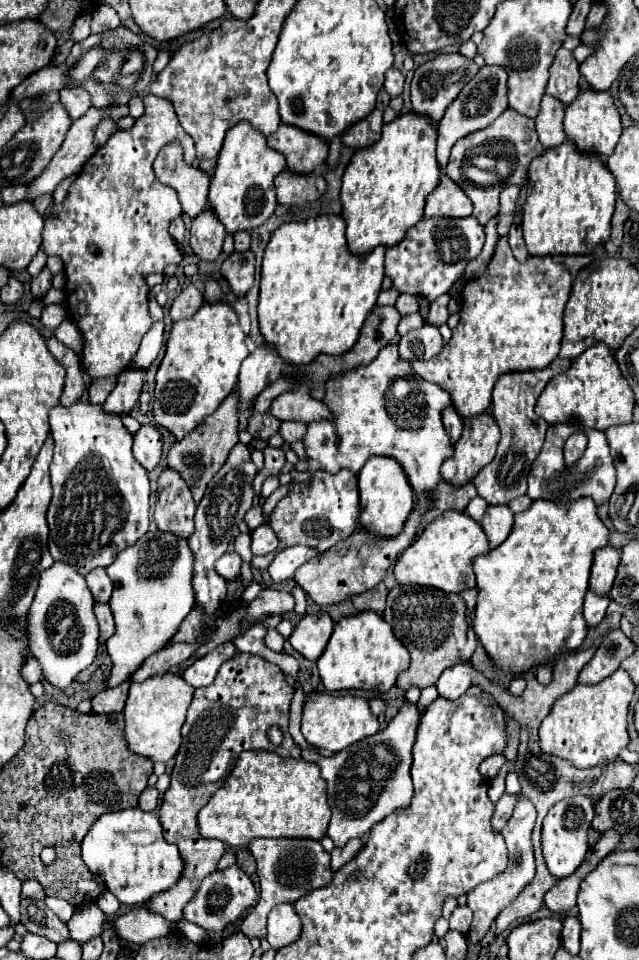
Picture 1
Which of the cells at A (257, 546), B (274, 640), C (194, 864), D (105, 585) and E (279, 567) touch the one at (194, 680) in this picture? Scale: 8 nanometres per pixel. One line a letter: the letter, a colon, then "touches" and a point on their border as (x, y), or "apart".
A: apart
B: apart
C: touches (213, 680)
D: apart
E: apart

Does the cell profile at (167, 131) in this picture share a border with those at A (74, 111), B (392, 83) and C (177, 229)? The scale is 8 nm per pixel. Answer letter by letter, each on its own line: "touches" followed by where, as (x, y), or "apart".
A: apart
B: apart
C: touches (170, 233)

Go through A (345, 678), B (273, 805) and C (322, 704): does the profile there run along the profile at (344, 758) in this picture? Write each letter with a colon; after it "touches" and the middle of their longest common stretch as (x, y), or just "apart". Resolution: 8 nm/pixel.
A: apart
B: touches (327, 795)
C: touches (356, 742)

